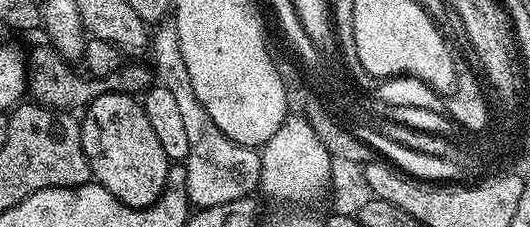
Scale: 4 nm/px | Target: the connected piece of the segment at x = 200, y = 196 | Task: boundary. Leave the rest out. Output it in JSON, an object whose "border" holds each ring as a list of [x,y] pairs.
{"border":[[[163,20],[153,27],[149,53],[154,54],[153,77],[156,79],[157,85],[166,86],[168,92],[172,92],[172,97],[177,101],[178,111],[184,119],[184,128],[188,131],[190,154],[185,158],[184,165],[186,168],[186,195],[190,197],[191,207],[201,208],[228,204],[229,201],[253,195],[259,189],[262,180],[262,159],[259,151],[236,144],[231,138],[224,136],[224,132],[220,132],[220,128],[216,128],[216,120],[212,120],[212,116],[208,116],[204,104],[200,104],[200,100],[196,100],[192,79],[188,77],[188,64],[184,64],[184,52],[180,52],[178,26],[173,20]]]}

